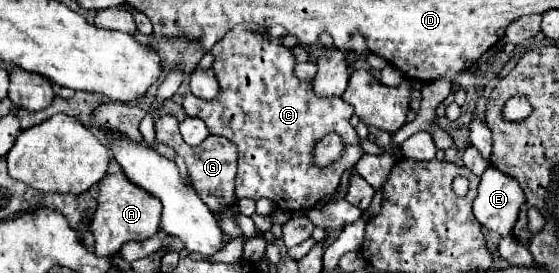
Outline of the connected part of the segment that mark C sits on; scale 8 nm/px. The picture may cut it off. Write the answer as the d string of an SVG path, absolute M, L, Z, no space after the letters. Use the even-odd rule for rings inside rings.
M252 23L236 25L234 29L228 31L228 35L224 35L210 49L210 53L214 55L212 71L216 73L216 77L220 81L218 97L214 101L204 101L204 99L196 99L194 95L184 95L182 107L186 109L186 115L196 115L196 117L204 119L210 133L222 135L238 145L238 175L236 175L236 197L238 199L268 197L282 211L306 211L306 209L312 209L322 197L336 193L344 171L354 167L356 161L364 155L364 151L358 143L360 139L356 135L356 129L350 125L354 107L350 103L342 101L340 97L336 97L336 99L316 97L310 81L300 81L294 77L296 63L292 59L290 49L280 47L280 39L262 39L262 37L254 35L252 33L254 29L260 31L262 27L252 25ZM330 131L336 131L342 137L346 151L330 167L318 169L312 163L312 147L318 137L324 137Z

